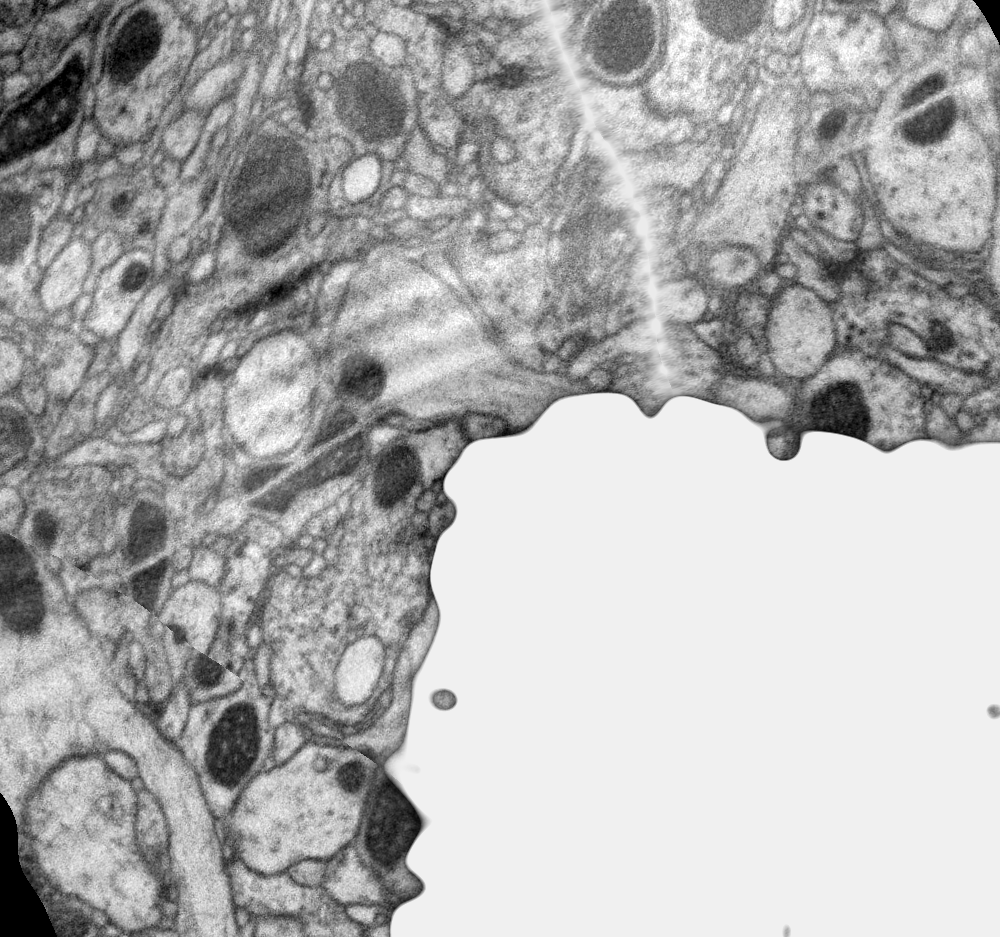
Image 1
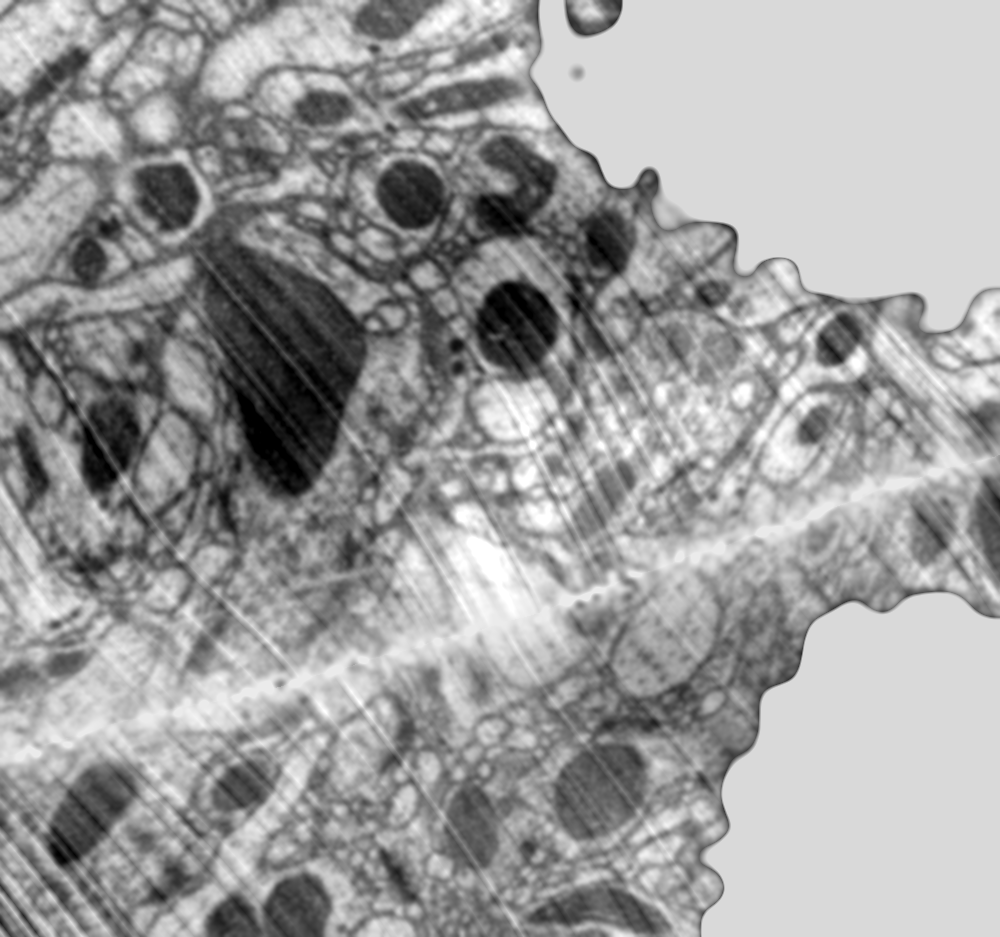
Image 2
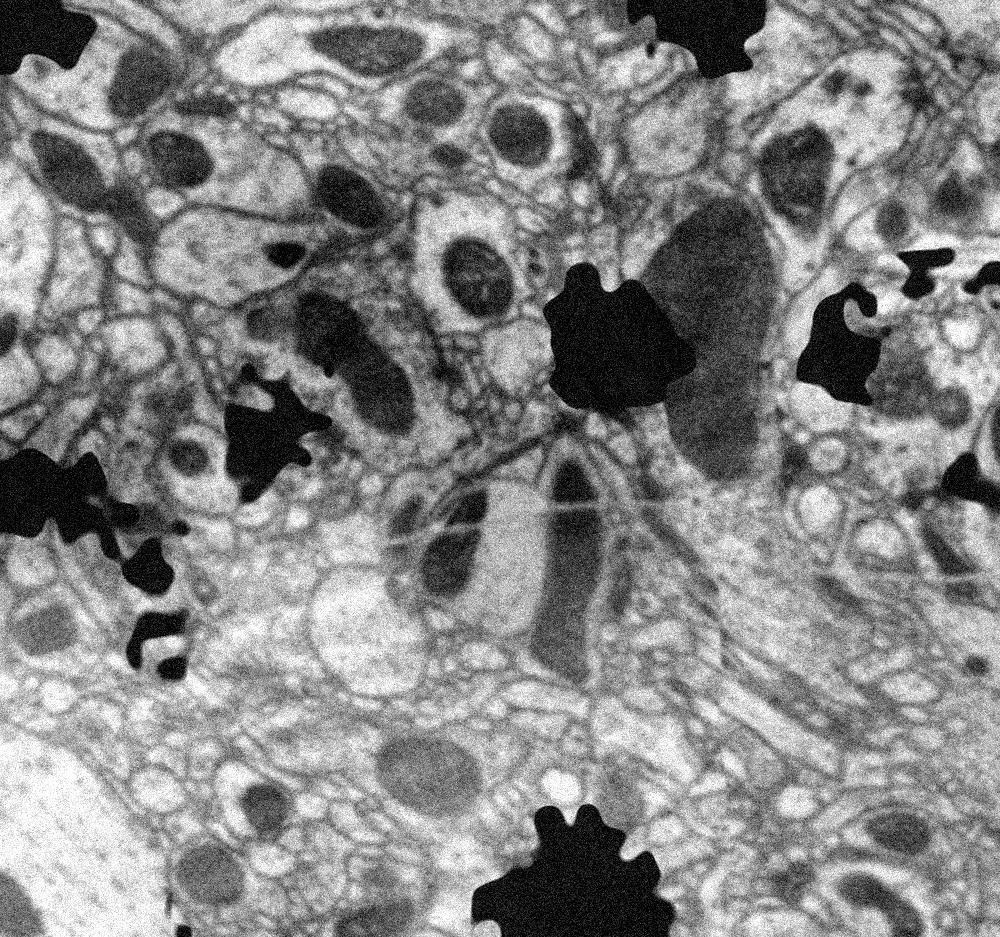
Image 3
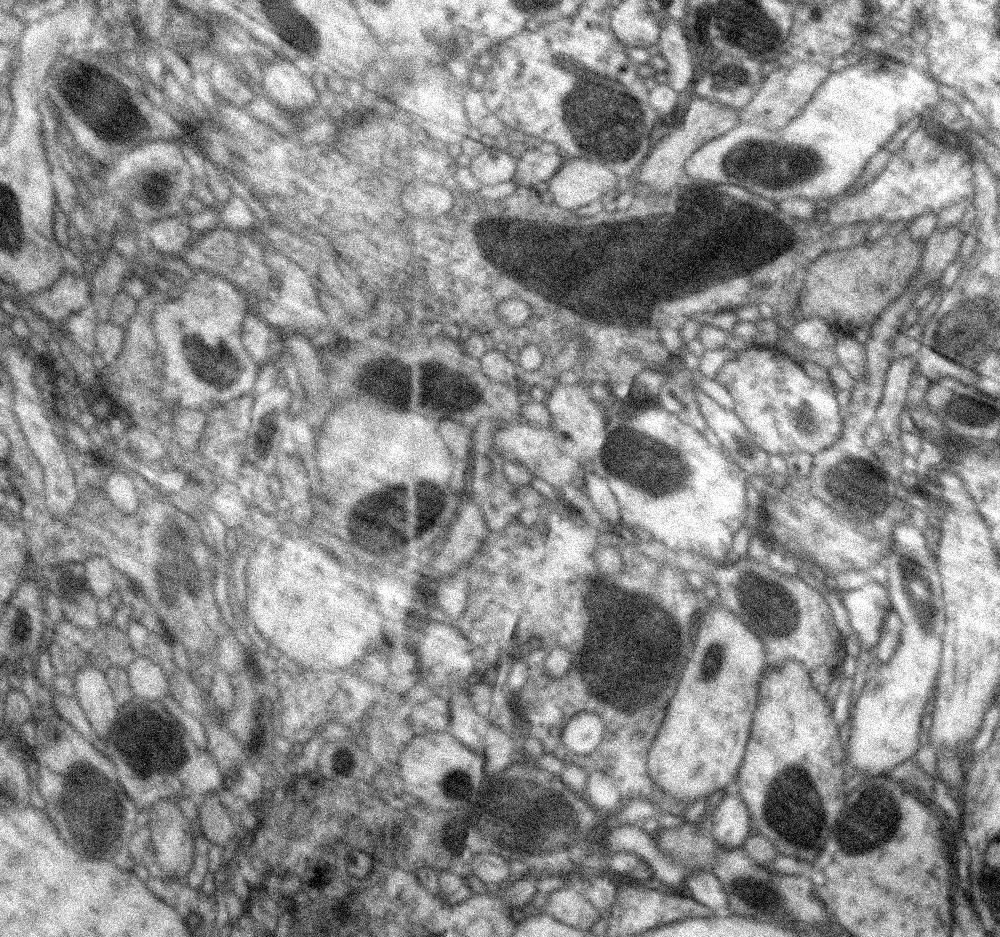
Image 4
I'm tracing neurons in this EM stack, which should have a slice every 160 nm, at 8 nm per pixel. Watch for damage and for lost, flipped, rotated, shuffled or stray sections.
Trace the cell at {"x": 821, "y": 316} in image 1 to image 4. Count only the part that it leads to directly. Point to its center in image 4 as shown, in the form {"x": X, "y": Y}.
{"x": 578, "y": 183}

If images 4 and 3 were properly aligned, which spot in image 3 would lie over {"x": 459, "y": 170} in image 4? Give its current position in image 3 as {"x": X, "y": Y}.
{"x": 835, "y": 529}

